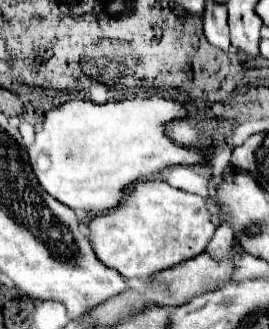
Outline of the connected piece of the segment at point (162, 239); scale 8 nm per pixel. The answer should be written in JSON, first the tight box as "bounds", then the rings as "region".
{"bounds":[89,181,215,279],"region":[[[137,181],[125,189],[125,199],[109,213],[97,215],[89,221],[89,241],[101,263],[121,271],[125,279],[151,277],[159,271],[175,267],[183,261],[197,257],[215,233],[215,215],[209,211],[203,197],[171,187],[165,181]]]}

